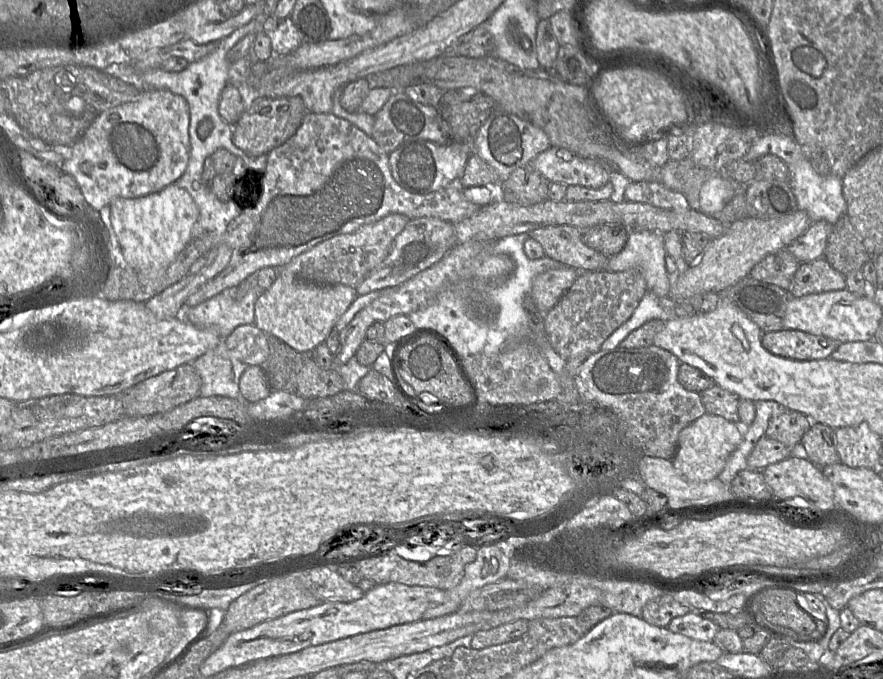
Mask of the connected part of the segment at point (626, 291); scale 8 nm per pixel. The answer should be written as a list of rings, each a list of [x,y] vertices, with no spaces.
[[[636,268],[620,272],[592,271],[578,276],[557,304],[544,314],[544,330],[550,344],[565,360],[586,359],[598,352],[602,343],[631,317],[646,292],[645,278]]]

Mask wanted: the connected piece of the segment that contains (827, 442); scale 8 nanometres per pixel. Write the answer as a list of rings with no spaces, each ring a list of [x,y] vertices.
[[[813,422],[800,442],[799,452],[820,468],[840,463],[836,450],[836,429]]]

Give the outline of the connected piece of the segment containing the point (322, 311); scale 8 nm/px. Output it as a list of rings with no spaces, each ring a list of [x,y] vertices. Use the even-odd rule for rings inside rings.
[[[284,270],[272,286],[263,291],[255,303],[254,324],[268,336],[276,337],[300,353],[311,354],[314,349],[325,342],[341,315],[348,309],[358,296],[354,287],[343,284],[321,285],[301,280]]]

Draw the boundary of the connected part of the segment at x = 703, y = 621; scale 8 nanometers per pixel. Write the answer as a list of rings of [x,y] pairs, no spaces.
[[[688,612],[671,620],[668,629],[693,640],[712,642],[721,628],[711,620]]]

